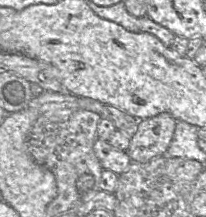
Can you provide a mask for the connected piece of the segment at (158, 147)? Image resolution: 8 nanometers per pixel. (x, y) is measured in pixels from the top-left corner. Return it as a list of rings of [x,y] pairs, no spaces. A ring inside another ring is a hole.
[[[168,113],[139,121],[126,151],[132,163],[143,163],[162,156],[174,135],[177,120]]]

